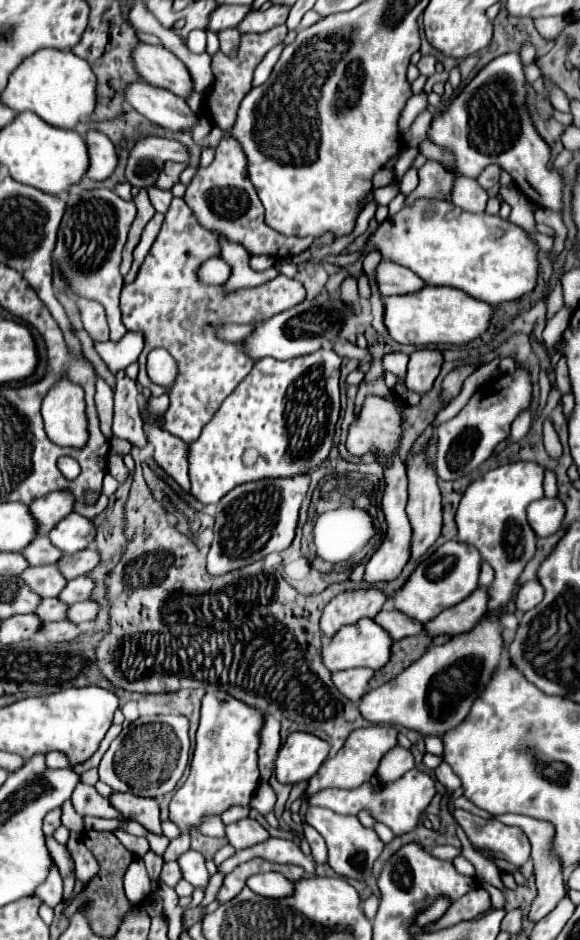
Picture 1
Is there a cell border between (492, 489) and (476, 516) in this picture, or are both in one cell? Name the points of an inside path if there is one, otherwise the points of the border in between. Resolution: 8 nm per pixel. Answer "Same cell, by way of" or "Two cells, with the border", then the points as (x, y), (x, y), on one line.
Same cell, by way of (491, 506)

